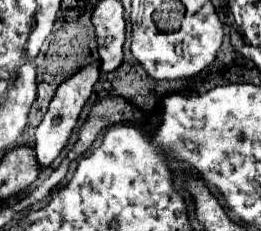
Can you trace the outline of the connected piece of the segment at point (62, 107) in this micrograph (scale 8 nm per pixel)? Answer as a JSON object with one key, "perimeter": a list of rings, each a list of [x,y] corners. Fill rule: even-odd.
{"perimeter":[[[93,61],[93,63],[85,65],[79,73],[75,73],[73,77],[69,77],[67,81],[63,81],[57,87],[57,93],[55,93],[55,97],[53,97],[53,101],[51,101],[51,105],[49,105],[43,121],[41,121],[41,125],[37,127],[37,133],[35,133],[35,137],[37,137],[35,139],[35,151],[37,151],[37,159],[39,159],[39,163],[43,167],[47,167],[61,153],[61,149],[65,147],[65,143],[67,143],[73,127],[77,125],[79,113],[81,113],[85,101],[89,99],[89,95],[93,91],[95,81],[99,79],[99,73],[101,73],[99,71],[99,61]]]}

